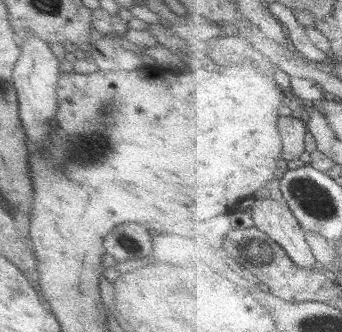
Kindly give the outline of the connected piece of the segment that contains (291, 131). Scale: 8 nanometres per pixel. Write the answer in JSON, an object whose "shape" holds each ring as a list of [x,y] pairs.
{"shape":[[[296,114],[280,116],[279,131],[283,138],[282,159],[298,159],[306,149],[306,135],[310,131],[304,121],[298,121]]]}

